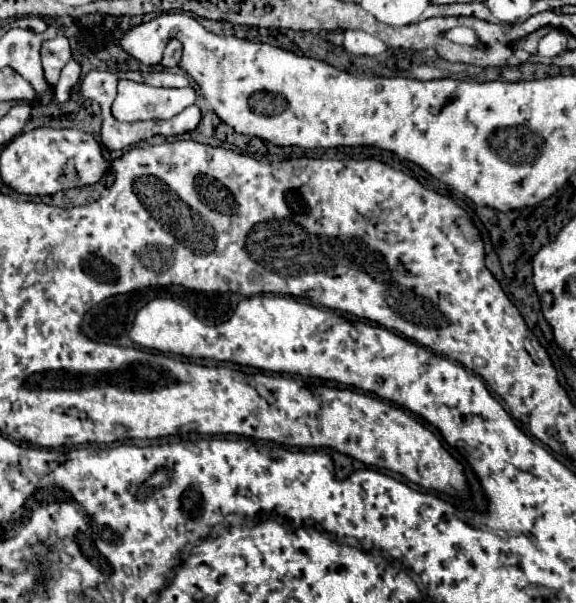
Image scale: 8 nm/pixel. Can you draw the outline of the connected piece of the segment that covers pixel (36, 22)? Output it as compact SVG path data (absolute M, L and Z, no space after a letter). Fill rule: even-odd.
M24 17L24 19L16 19L16 27L30 29L34 33L42 33L42 31L46 31L48 25L40 17Z

